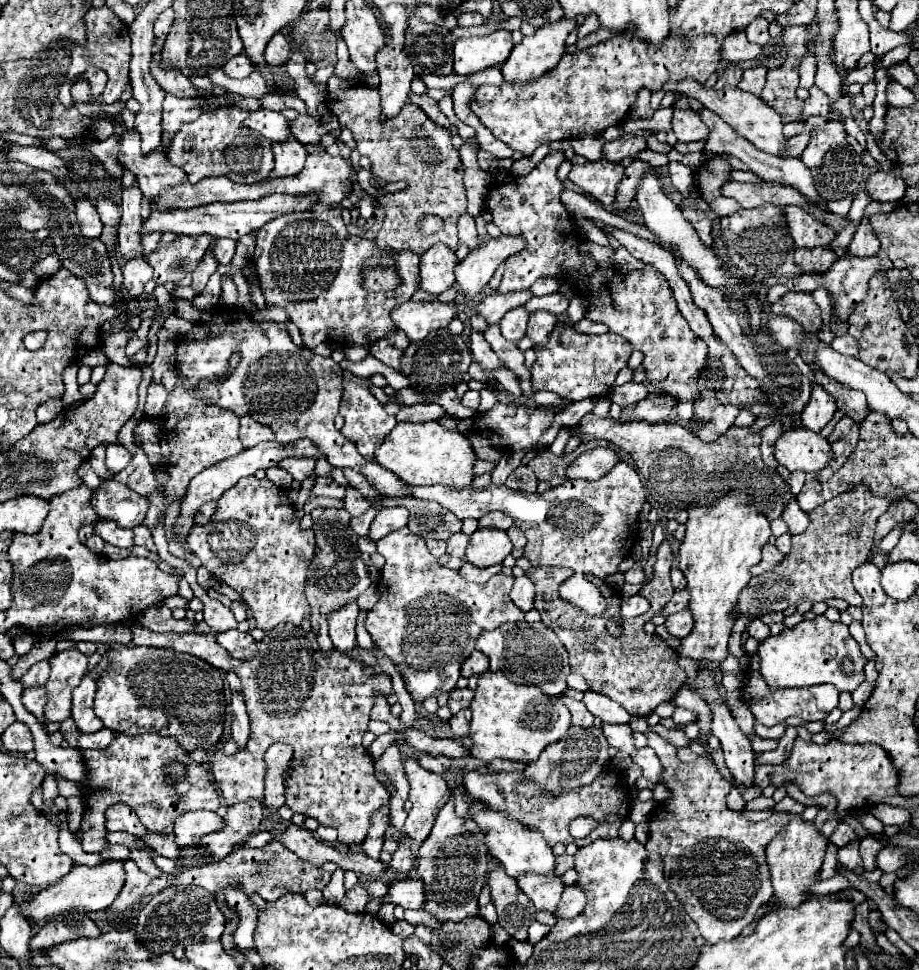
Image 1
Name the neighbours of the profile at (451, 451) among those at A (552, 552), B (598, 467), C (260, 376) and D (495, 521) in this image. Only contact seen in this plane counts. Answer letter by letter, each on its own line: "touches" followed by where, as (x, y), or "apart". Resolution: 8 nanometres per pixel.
A: touches (441, 485)
B: apart
C: touches (392, 471)
D: apart

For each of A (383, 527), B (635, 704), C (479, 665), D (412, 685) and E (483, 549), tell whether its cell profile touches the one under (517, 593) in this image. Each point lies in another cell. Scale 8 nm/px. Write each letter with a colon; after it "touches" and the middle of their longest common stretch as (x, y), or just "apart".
A: apart
B: touches (534, 586)
C: apart
D: touches (513, 600)
E: apart

